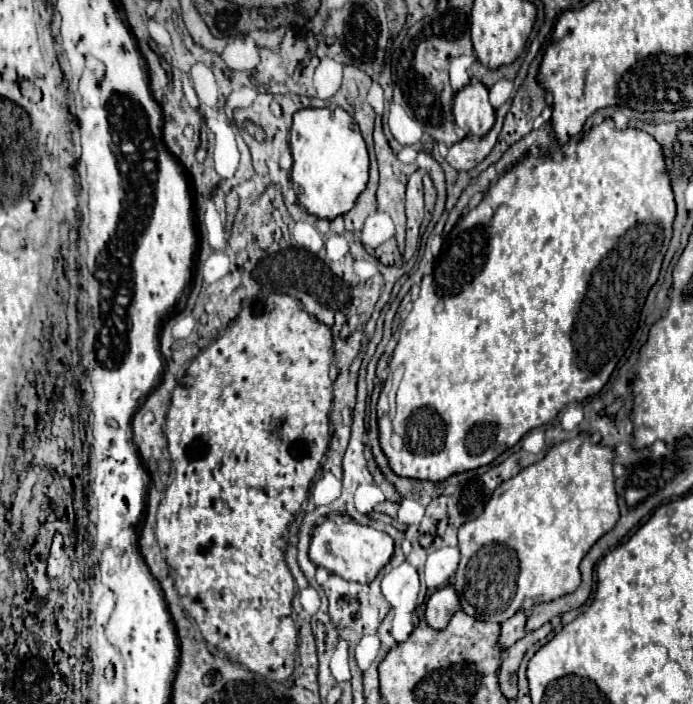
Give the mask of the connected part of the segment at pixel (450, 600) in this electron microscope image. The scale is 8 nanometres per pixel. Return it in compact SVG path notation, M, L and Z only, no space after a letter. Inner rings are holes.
M446 585L428 599L424 617L432 629L444 629L456 611L460 611L460 599L456 595L456 589L452 585Z

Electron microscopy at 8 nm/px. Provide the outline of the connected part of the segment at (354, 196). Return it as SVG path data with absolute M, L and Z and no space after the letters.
M340 107L302 109L294 115L290 147L294 157L292 189L300 205L308 213L328 221L346 215L368 185L368 151L354 119Z

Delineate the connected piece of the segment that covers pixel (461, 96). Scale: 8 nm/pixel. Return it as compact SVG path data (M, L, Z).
M472 79L454 97L454 119L456 125L474 137L484 137L494 125L494 109L488 103L488 89Z

